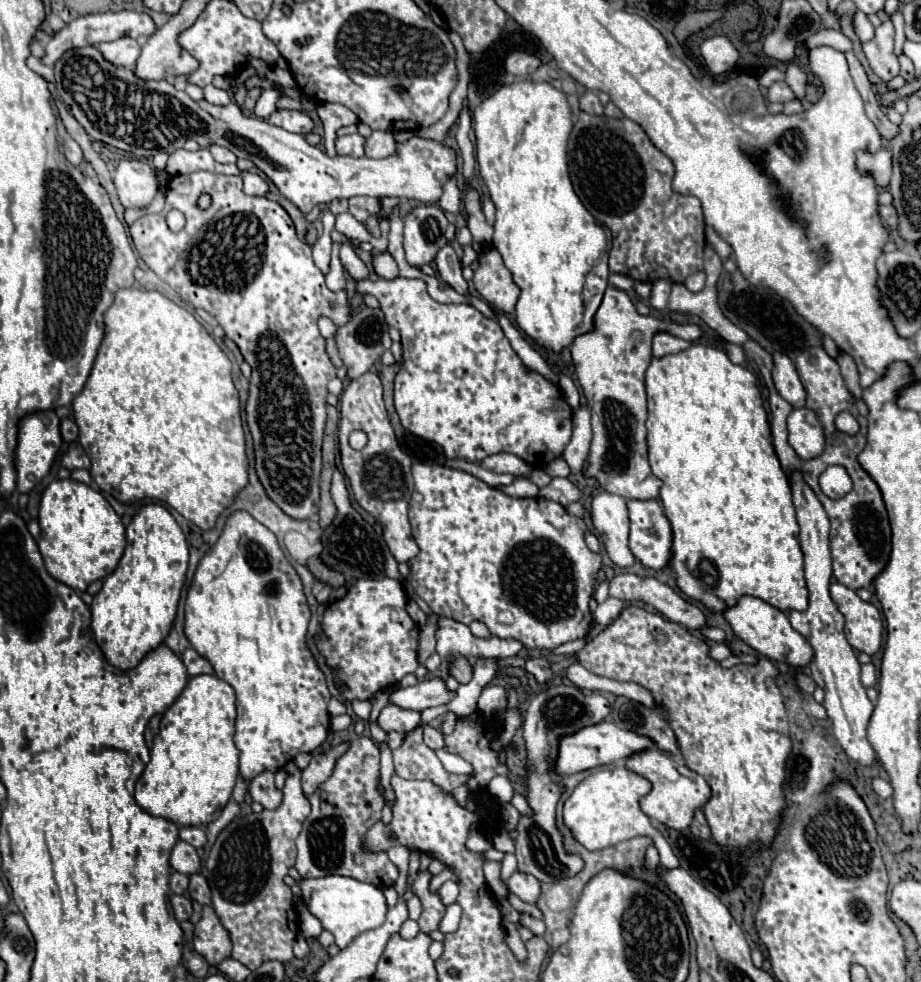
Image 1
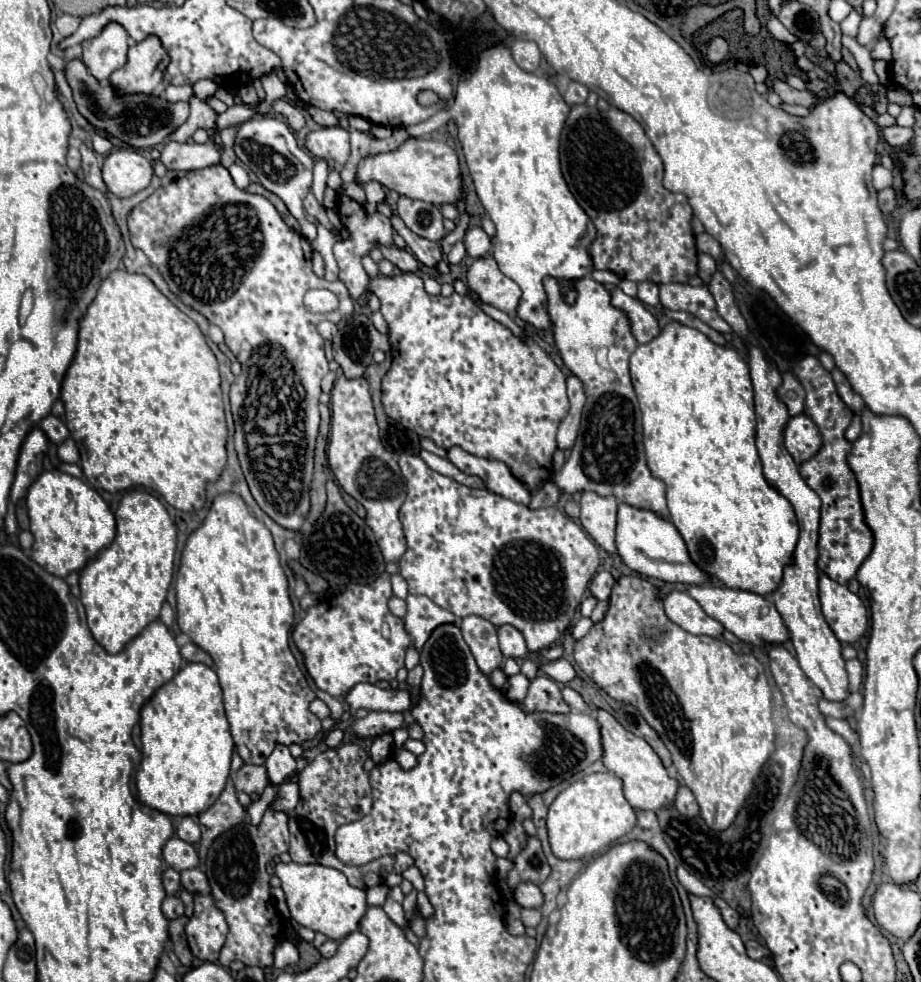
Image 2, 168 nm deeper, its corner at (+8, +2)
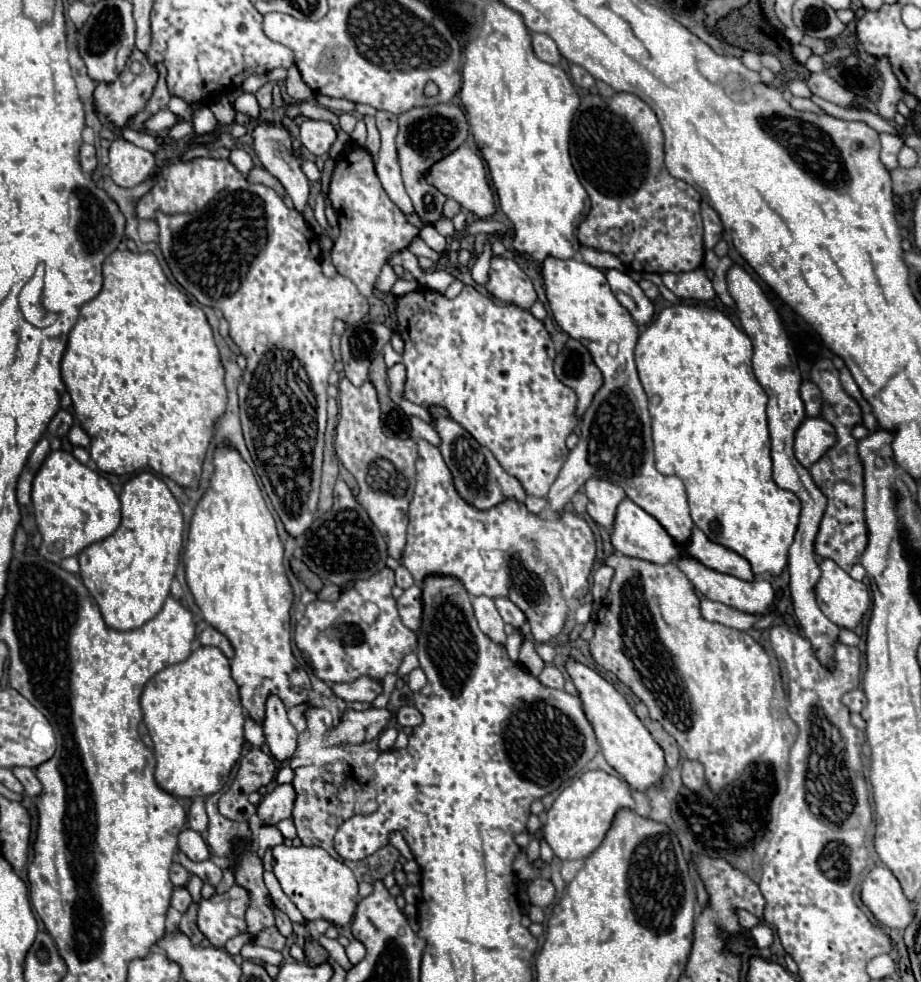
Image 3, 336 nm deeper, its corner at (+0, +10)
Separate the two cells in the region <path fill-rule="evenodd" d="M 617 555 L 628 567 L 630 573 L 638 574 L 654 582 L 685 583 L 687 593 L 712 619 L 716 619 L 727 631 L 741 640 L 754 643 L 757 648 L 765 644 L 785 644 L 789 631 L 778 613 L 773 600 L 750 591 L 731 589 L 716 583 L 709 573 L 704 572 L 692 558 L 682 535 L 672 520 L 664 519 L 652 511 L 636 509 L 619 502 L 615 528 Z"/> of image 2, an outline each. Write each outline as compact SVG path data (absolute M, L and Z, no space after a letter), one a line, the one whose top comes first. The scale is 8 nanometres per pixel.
M619 502L615 528L617 555L630 573L638 574L654 582L685 583L687 585L713 585L715 580L704 572L692 558L682 535L672 520L664 519L652 511L636 509Z
M724 584L687 585L687 593L702 607L712 619L716 619L727 631L741 640L741 643L754 643L757 648L765 644L785 644L789 639L789 631L778 613L773 600L769 596L762 596L750 591L731 589Z

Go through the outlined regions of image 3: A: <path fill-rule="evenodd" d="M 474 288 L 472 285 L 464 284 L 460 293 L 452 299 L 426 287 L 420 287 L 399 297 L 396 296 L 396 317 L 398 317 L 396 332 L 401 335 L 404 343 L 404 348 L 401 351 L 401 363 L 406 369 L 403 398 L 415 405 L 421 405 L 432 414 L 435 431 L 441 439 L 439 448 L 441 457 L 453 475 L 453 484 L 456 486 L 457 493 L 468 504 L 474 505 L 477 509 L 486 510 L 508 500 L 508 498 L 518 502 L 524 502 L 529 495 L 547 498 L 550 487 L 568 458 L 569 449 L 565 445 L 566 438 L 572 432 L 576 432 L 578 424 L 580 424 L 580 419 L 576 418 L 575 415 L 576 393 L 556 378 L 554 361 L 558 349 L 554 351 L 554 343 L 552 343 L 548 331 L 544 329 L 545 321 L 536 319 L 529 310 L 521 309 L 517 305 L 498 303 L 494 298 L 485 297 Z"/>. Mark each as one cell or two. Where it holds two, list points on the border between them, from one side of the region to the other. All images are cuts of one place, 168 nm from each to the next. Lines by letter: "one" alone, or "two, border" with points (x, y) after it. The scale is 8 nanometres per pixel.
A: two, border (428, 409), (433, 405), (439, 405), (490, 451), (497, 462), (519, 482), (527, 495)

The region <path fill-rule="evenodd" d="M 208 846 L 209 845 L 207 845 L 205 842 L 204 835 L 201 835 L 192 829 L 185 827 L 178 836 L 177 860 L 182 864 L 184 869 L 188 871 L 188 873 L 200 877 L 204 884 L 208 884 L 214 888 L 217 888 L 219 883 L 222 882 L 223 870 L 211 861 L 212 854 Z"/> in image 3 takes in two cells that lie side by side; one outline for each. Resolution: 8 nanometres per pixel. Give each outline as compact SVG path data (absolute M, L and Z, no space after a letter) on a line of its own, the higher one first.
M185 827L178 836L177 850L192 861L211 859L211 850L206 844L204 835Z
M178 852L177 860L182 864L184 869L188 871L188 873L200 877L204 884L217 888L219 883L222 882L223 870L212 862L211 859L200 862L192 861L191 859L188 859L186 855L183 855L183 853Z

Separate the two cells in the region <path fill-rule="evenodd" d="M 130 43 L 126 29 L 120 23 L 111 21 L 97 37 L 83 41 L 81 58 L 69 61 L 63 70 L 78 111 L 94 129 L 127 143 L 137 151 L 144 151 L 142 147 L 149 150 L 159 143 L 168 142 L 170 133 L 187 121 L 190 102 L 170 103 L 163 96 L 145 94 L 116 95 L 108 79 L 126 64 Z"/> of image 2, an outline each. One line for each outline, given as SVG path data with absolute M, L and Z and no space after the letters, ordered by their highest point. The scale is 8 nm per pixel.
M111 21L97 37L83 41L81 61L97 81L106 81L126 64L130 43L126 29Z
M81 58L69 61L63 66L65 78L72 89L78 111L85 117L95 130L108 137L114 137L127 143L137 151L149 150L168 142L170 133L180 127L189 117L189 104L170 103L163 96L153 97L145 94L116 95L109 81L97 81L85 68Z

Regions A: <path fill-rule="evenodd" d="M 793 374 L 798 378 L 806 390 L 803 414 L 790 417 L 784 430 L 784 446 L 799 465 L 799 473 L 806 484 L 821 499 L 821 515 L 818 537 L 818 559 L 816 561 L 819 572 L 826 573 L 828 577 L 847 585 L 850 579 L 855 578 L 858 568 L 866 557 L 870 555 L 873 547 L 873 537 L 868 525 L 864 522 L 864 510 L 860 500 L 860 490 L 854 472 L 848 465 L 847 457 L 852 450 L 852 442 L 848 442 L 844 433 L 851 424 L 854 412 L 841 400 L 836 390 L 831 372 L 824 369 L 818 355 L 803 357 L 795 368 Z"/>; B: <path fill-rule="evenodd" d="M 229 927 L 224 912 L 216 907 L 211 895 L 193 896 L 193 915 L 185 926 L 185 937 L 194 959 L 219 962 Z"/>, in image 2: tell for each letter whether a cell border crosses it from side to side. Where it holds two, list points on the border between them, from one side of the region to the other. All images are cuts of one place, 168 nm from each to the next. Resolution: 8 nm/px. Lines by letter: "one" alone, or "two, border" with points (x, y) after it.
A: two, border (803, 414), (809, 416), (817, 427), (821, 436), (821, 446), (813, 456), (799, 465)
B: one

